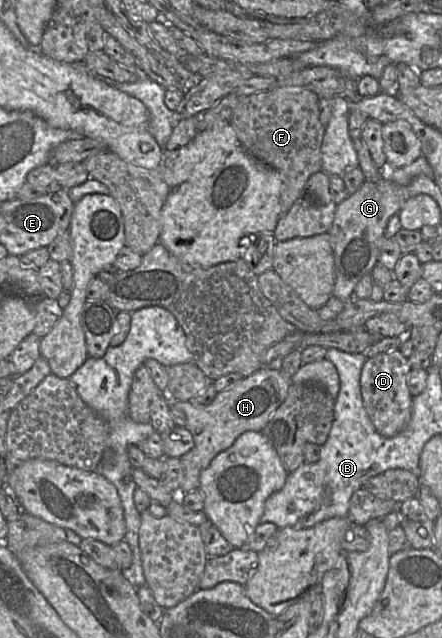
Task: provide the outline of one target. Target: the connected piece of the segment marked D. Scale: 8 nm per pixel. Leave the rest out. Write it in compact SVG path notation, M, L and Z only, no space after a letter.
M399 350L377 354L367 358L360 376L360 388L364 407L378 433L394 437L408 425L412 411L412 396L407 386L411 366Z

